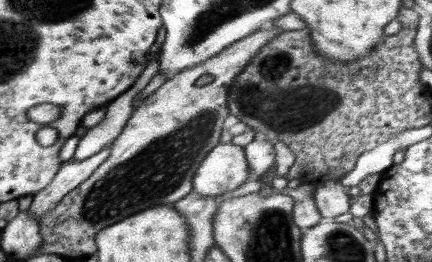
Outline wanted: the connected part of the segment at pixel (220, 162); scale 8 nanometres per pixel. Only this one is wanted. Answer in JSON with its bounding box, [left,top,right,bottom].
[192,143,250,197]

